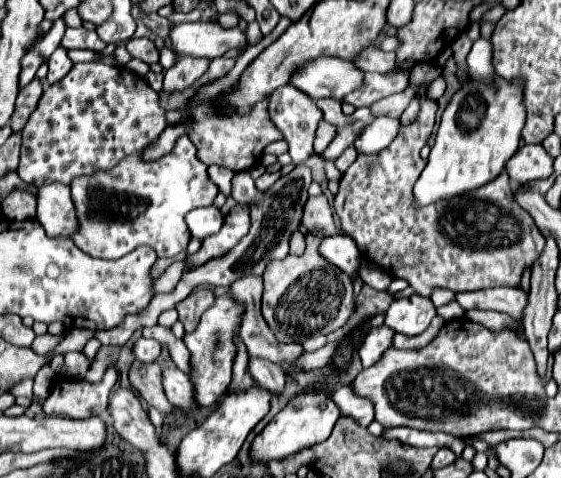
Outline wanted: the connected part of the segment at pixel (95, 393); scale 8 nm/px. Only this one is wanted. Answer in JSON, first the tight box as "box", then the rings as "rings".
{"box":[42,366,118,418],"rings":[[[114,366],[108,368],[100,382],[56,378],[42,406],[46,414],[64,414],[70,418],[90,418],[106,410],[108,396],[118,375]]]}

